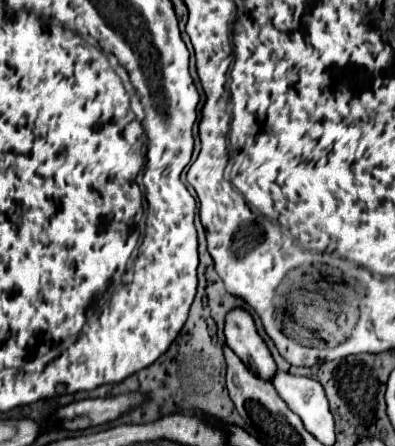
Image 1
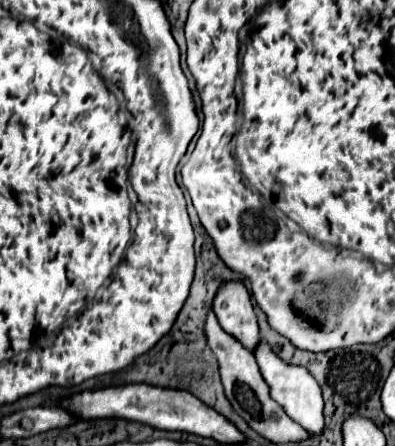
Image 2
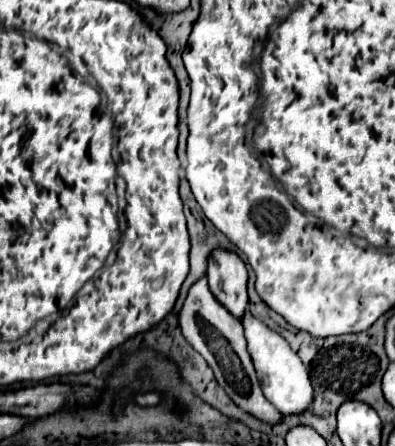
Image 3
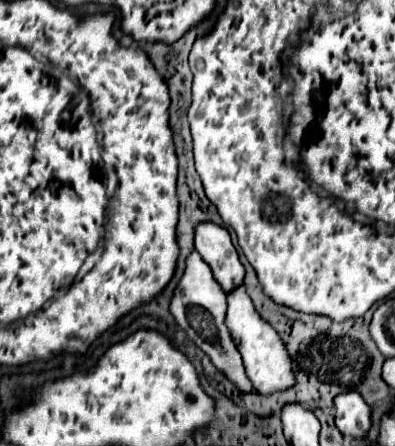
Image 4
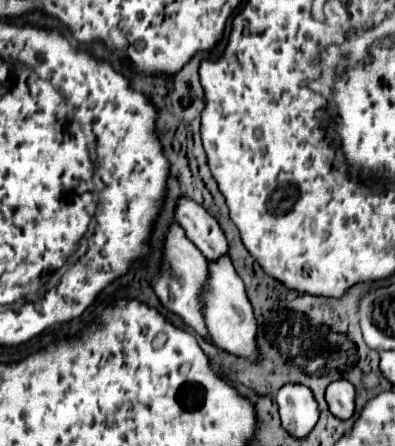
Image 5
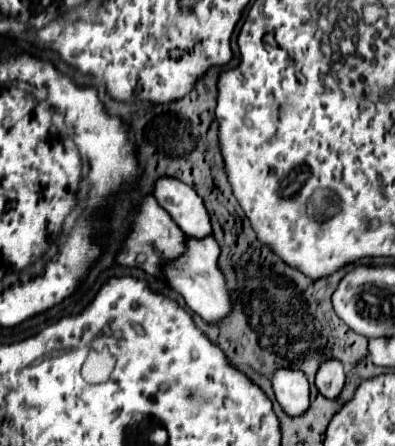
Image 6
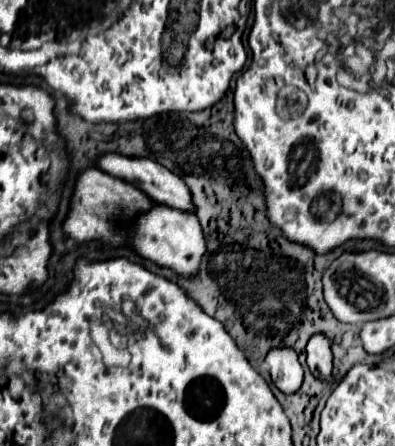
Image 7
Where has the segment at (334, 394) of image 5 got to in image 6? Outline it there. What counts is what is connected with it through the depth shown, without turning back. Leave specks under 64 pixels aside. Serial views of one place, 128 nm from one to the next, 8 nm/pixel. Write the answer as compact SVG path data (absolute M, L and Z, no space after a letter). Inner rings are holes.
M338 360L324 362L316 374L316 388L324 398L330 398L330 400L336 400L340 396L344 382L346 382L346 374Z

